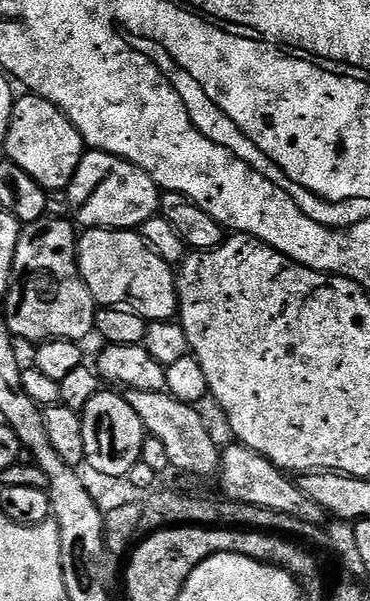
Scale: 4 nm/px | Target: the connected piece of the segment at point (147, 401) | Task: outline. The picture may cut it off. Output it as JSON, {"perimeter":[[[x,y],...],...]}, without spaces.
{"perimeter":[[[127,391],[126,399],[131,408],[138,414],[145,431],[154,440],[159,440],[166,447],[166,456],[170,456],[170,467],[173,471],[181,470],[184,474],[193,474],[196,478],[208,478],[220,469],[221,447],[216,447],[204,418],[197,407],[190,402],[177,402],[171,394],[161,392]]]}

